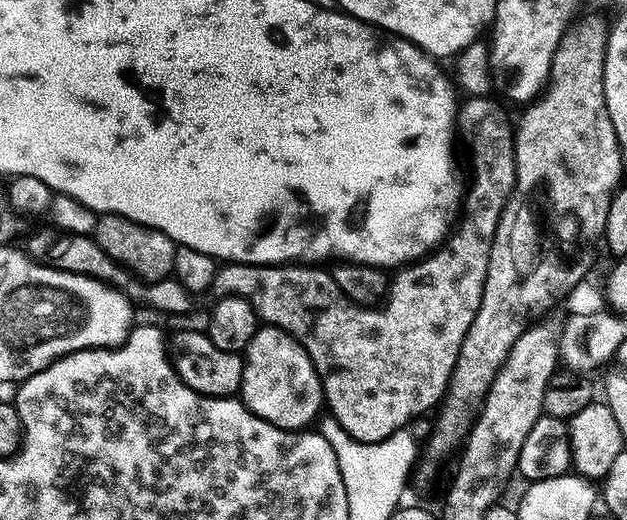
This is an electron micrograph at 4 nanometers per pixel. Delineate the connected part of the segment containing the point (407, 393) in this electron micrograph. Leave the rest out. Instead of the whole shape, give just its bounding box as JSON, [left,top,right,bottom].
[213,95,515,444]

